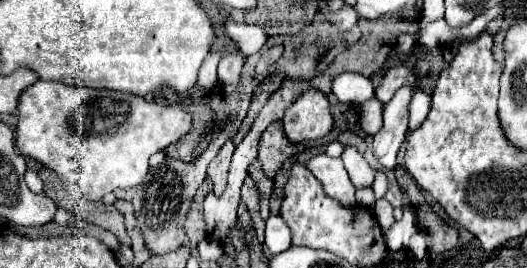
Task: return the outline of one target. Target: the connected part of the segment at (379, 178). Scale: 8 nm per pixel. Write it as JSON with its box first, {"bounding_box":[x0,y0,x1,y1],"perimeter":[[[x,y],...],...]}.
{"bounding_box":[367,171,390,212],"perimeter":[[[381,171],[376,172],[375,180],[373,183],[375,200],[369,205],[369,207],[367,207],[367,208],[369,208],[369,210],[371,210],[371,212],[374,211],[376,201],[379,198],[382,198],[385,195],[385,193],[387,192],[389,183],[390,182],[388,181],[387,177],[385,176],[385,174],[383,172],[381,172]]]}

